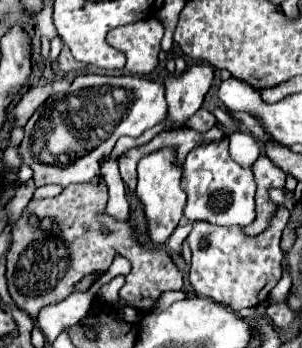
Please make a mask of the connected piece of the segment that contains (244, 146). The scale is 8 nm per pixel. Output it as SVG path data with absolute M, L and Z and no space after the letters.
M241 130L241 132L231 134L231 138L229 138L229 154L241 168L251 168L251 164L261 154L261 146L247 130Z

